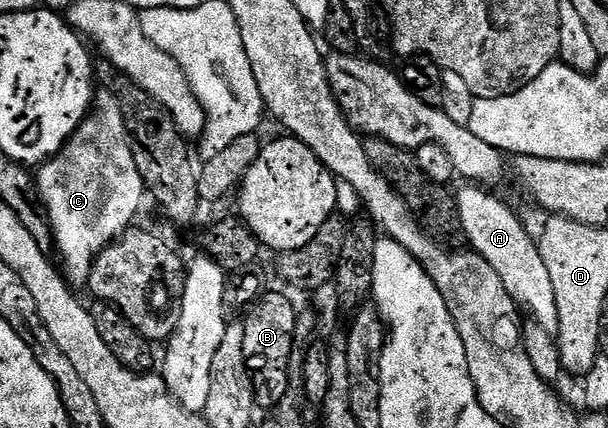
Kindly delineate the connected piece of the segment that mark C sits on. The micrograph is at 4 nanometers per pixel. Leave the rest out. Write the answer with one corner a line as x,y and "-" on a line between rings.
96,91
91,111
77,126
75,133
67,139
59,153
38,165
37,179
39,193
47,208
47,217
55,235
61,271
72,289
80,290
79,288
90,282
91,272
93,276
96,271
99,255
136,223
135,215
143,204
143,196
145,200
143,179
137,170
135,146
127,133
125,118
121,114
121,106
114,92

